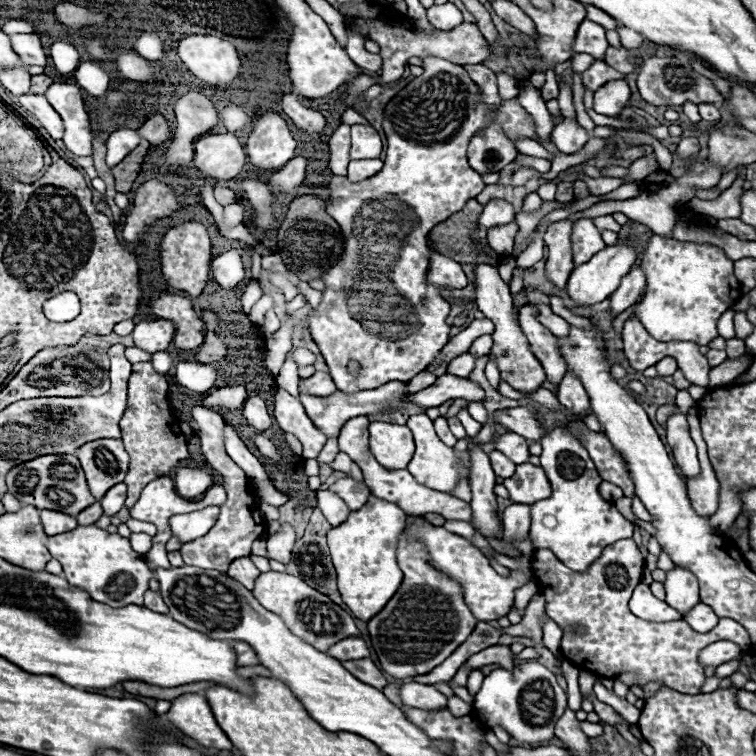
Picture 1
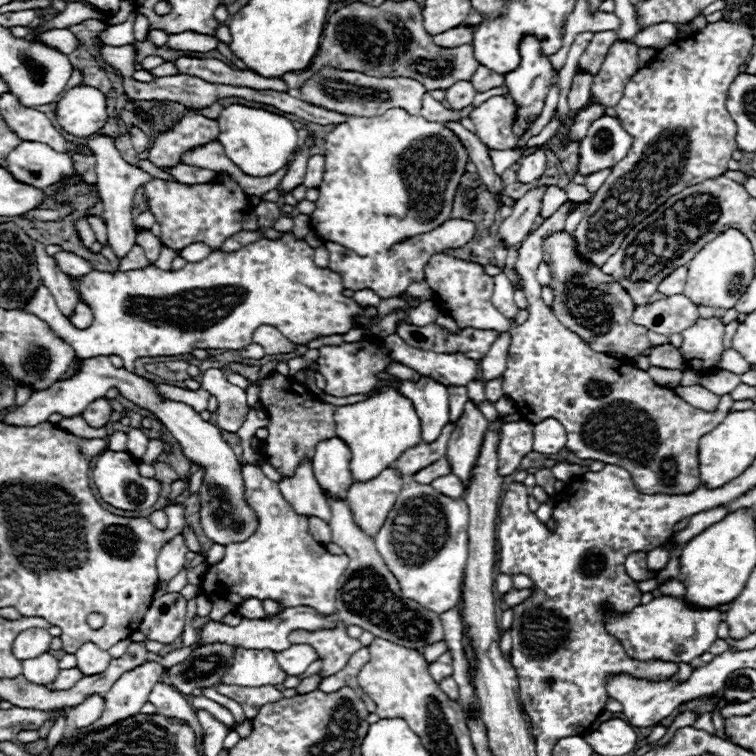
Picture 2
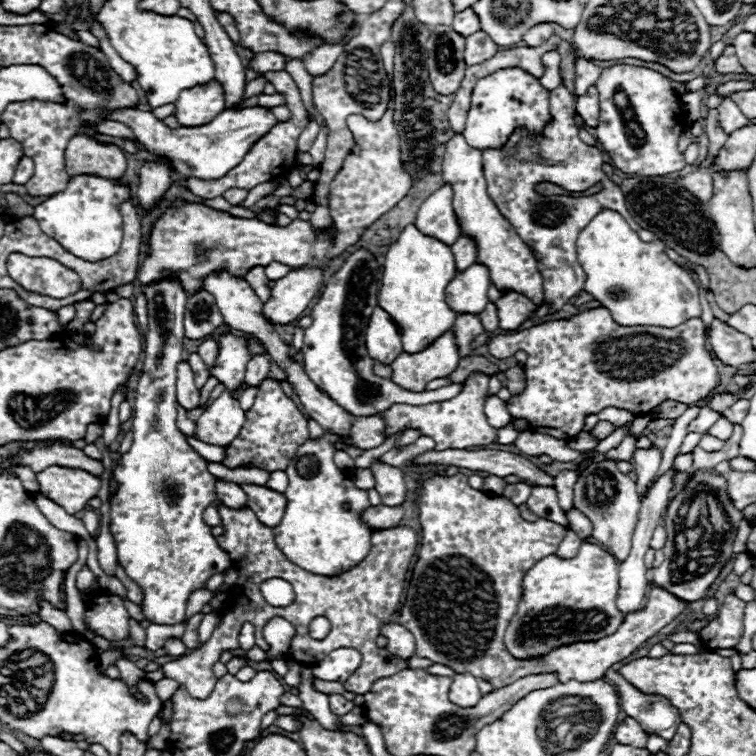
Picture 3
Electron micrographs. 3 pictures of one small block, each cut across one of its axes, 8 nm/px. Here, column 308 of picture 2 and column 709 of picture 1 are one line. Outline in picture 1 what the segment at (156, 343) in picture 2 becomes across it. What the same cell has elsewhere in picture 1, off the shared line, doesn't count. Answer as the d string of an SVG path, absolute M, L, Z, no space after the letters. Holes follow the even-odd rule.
M662 236L650 238L640 254L642 268L648 278L646 294L634 304L630 316L638 318L650 336L662 342L688 340L706 346L718 336L716 322L728 310L728 304L738 302L742 286L732 272L732 260L716 246L680 242Z

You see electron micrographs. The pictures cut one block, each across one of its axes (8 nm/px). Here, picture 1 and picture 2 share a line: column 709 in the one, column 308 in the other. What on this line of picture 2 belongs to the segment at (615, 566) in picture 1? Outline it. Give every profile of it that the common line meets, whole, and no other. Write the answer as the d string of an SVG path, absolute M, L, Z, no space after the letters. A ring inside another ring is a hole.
M336 626L334 630L316 630L316 632L306 632L306 630L296 630L290 634L290 644L310 644L318 660L322 660L322 668L318 672L320 680L340 672L350 656L362 648L362 644L356 638L350 638L346 634L344 626Z

